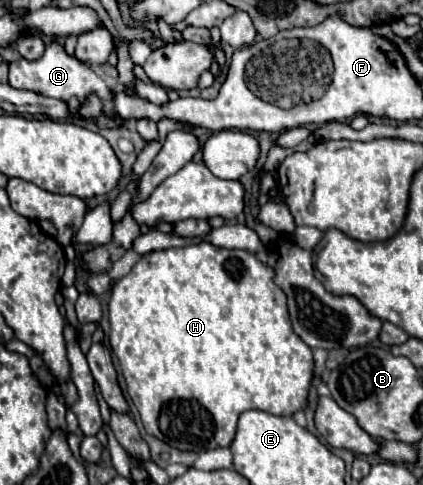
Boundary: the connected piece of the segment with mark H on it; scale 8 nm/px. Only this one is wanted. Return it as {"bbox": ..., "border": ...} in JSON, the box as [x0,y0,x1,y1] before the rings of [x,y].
{"bbox":[109,243,315,453],"border":[[[211,243],[187,245],[181,249],[153,251],[145,257],[141,257],[129,275],[115,281],[115,285],[111,289],[111,299],[109,299],[109,321],[111,321],[109,343],[121,363],[129,397],[133,399],[133,403],[141,415],[145,431],[175,449],[199,453],[203,449],[229,447],[235,437],[237,419],[243,411],[261,409],[271,415],[293,415],[297,411],[303,411],[309,403],[307,397],[309,397],[309,387],[311,387],[313,367],[315,367],[311,347],[305,345],[303,341],[299,341],[299,335],[291,329],[287,299],[285,299],[283,289],[275,283],[275,271],[269,265],[261,263],[253,253],[235,253],[233,255],[231,251],[217,249]]]}

